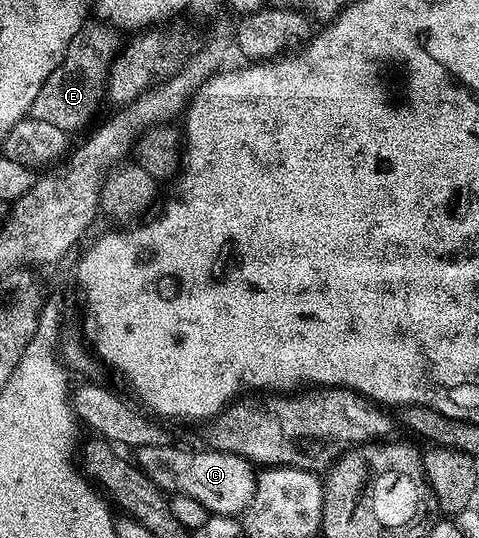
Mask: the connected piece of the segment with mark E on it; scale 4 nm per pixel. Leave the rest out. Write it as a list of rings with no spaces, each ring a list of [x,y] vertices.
[[[82,33],[74,37],[55,73],[51,73],[43,89],[39,89],[39,97],[35,97],[29,115],[39,121],[47,121],[47,125],[59,125],[59,129],[67,133],[83,130],[100,109],[105,91],[107,95],[109,68],[118,55],[117,39],[113,35]]]

